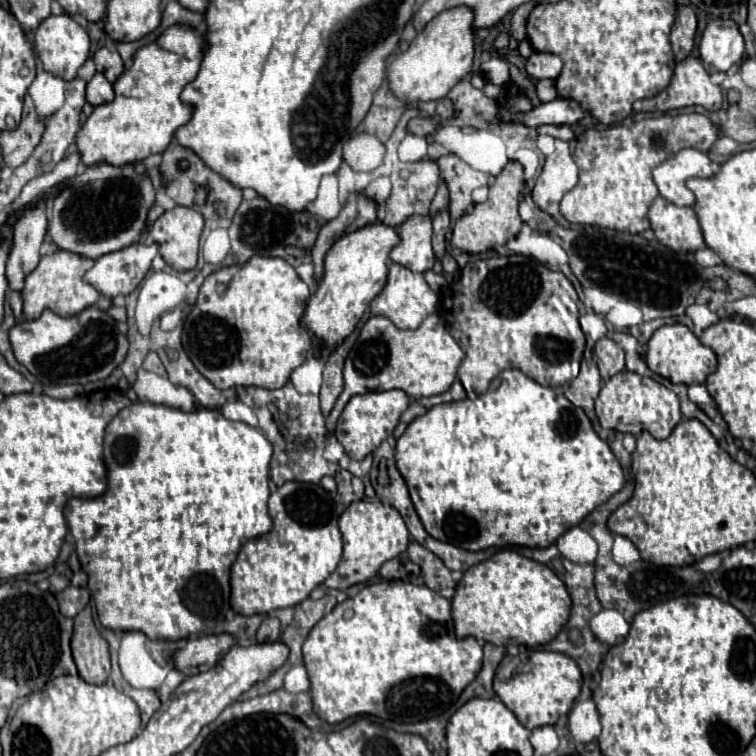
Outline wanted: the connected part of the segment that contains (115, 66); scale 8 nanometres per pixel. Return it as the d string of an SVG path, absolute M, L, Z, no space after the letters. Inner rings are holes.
M107 46L97 50L93 60L95 60L97 72L105 74L109 78L109 82L115 82L121 76L121 72L123 72L123 60L121 60L119 52L115 52L115 50L107 48Z

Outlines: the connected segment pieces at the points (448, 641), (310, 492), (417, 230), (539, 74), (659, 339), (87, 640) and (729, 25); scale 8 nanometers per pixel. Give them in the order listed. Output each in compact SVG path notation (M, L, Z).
M403 580L363 588L355 598L347 598L323 616L303 644L315 714L329 724L339 724L358 715L379 716L395 722L417 722L417 718L421 722L421 718L431 718L433 708L449 708L481 670L481 644L475 638L461 638L453 648L453 642L459 640L453 630L451 602L437 592Z
M285 482L269 498L273 530L243 544L231 566L231 608L237 614L267 614L279 608L297 606L323 584L339 564L341 532L337 526L335 502L323 486Z
M411 216L399 228L401 242L391 250L389 258L413 272L427 272L433 268L435 254L431 248L431 218Z
M533 52L525 64L525 70L537 80L541 78L555 80L561 74L561 68L563 68L563 60L551 52Z
M673 324L673 326L661 326L649 340L647 352L645 352L645 362L647 366L671 380L673 384L703 384L705 378L717 368L717 358L711 348L703 346L699 338L683 324Z
M85 606L75 616L75 630L71 638L73 658L79 670L79 676L89 684L103 684L109 676L109 644L95 628L91 608Z
M719 18L707 24L699 42L699 54L709 74L727 72L733 64L743 58L743 52L743 36L733 20Z

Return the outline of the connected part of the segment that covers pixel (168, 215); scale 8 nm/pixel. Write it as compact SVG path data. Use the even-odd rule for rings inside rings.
M175 206L155 220L151 232L145 234L145 244L159 244L163 260L177 272L193 270L203 224L201 212L187 206Z

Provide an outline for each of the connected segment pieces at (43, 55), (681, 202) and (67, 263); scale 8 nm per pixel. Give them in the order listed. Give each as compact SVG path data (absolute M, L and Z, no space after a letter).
M61 14L61 16L49 16L45 18L39 28L33 32L33 44L37 58L43 64L45 72L51 72L53 76L59 76L63 80L73 80L77 78L79 68L89 56L89 36L83 26L79 26L71 16Z
M685 148L679 150L675 156L665 160L653 170L653 180L659 188L659 194L673 202L675 206L693 206L695 196L685 186L685 180L691 176L697 178L709 178L713 174L711 160L705 152Z
M63 250L49 254L49 256L41 256L37 268L25 278L25 286L21 290L25 320L39 318L45 308L53 310L59 316L73 316L73 314L79 314L85 308L93 306L101 294L91 284L87 284L83 280L83 274L93 264L95 262L89 262L87 258L77 258L77 254L69 254L69 252L63 252Z

